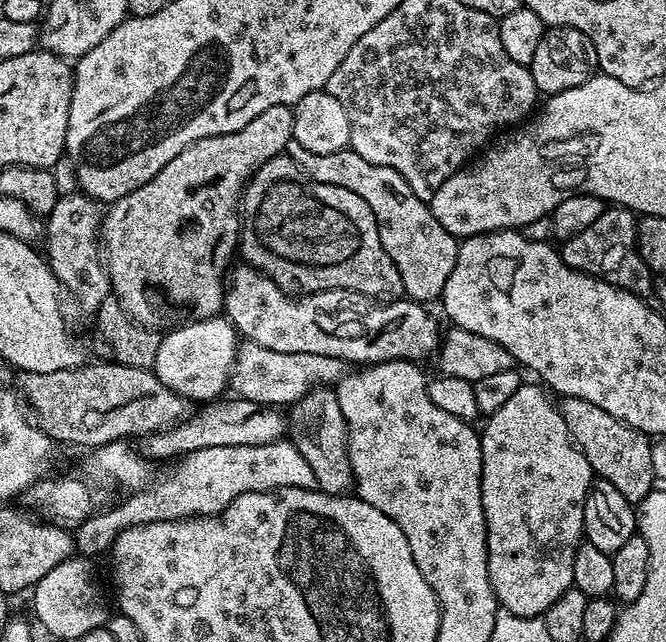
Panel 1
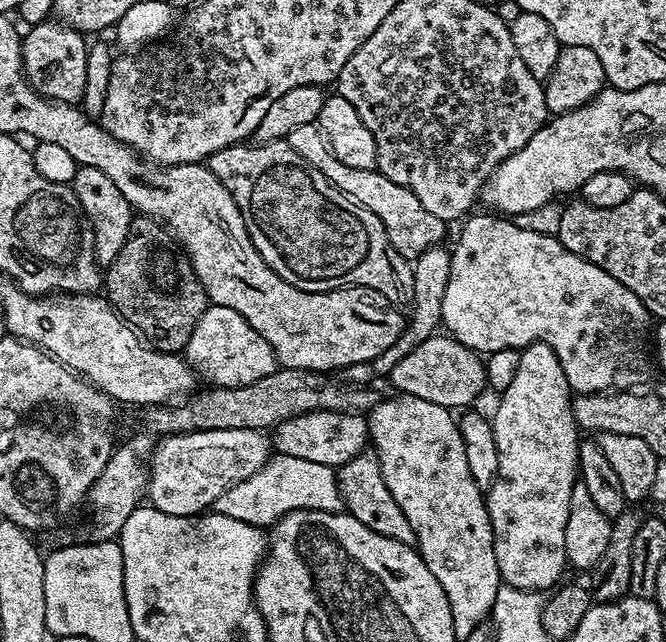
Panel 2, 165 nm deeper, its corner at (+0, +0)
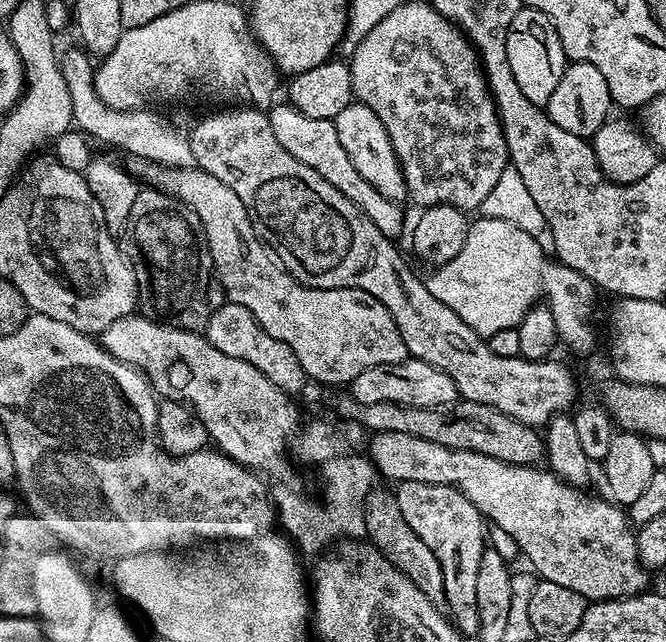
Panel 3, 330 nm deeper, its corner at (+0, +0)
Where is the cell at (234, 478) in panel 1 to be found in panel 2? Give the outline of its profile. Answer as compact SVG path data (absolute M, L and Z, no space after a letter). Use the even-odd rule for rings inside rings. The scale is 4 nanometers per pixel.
M276 454L264 463L262 470L230 486L230 490L226 490L226 494L216 500L214 508L226 514L226 518L238 518L238 522L267 529L294 510L341 511L342 501L333 468L321 466L319 462L306 462L306 458Z

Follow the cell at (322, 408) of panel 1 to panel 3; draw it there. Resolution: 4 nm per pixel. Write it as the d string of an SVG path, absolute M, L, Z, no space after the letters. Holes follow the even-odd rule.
M380 486L373 487L364 503L364 517L366 536L372 547L388 557L388 561L402 574L406 574L410 582L418 585L422 594L426 594L426 598L430 598L432 604L443 605L446 599L442 566L438 558L434 558L434 550L430 550L430 546L426 546L426 542L422 542L422 538L418 538L418 534L410 530L410 522L402 518L402 506L398 506L395 495L391 491L383 492Z

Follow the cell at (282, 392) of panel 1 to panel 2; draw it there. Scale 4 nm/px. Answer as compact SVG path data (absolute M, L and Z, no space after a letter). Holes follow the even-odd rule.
M444 246L427 248L421 256L416 257L412 264L414 274L414 298L410 308L412 317L410 315L407 317L404 329L400 331L400 337L394 342L394 346L378 354L378 358L374 358L370 364L358 362L343 369L342 376L347 383L368 386L373 383L371 380L375 376L387 377L394 370L394 366L398 366L398 362L402 362L402 358L406 358L406 354L414 350L414 346L422 346L426 338L437 335L442 324L442 298L446 298L446 282L450 282L451 261L452 253L447 247L444 249Z

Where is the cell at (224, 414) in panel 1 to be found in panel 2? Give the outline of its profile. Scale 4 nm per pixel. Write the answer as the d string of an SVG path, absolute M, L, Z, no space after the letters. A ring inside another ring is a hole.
M311 412L298 414L276 425L270 443L279 455L306 458L306 462L319 462L321 466L340 469L350 458L360 455L369 447L368 421L354 412Z

